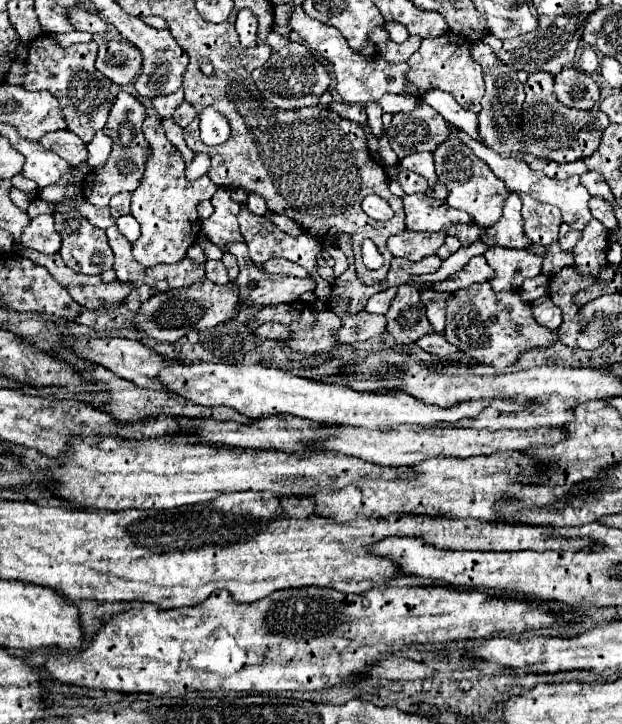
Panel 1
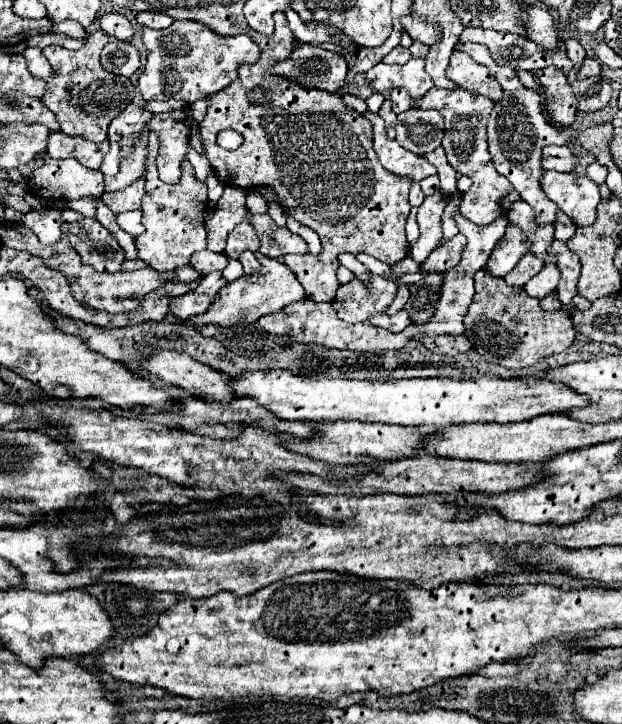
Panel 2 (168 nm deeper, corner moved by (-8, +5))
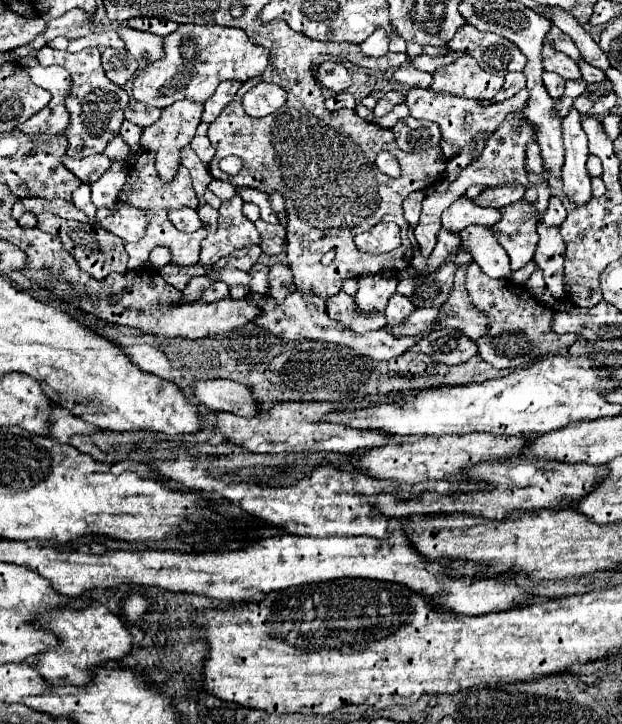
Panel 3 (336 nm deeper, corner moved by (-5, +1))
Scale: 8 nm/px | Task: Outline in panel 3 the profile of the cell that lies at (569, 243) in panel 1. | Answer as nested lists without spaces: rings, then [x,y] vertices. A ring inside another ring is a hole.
[[[551,197],[551,199],[549,199],[549,207],[545,209],[541,221],[543,221],[545,225],[559,227],[559,225],[565,221],[565,217],[567,217],[567,211],[565,211],[565,207],[561,205],[561,201],[559,201],[557,197]]]

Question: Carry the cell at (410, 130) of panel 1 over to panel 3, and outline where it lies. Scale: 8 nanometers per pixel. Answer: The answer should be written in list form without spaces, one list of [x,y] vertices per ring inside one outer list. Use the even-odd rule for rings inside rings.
[[[413,117],[399,119],[397,125],[393,127],[395,141],[401,151],[407,153],[419,153],[429,147],[437,147],[441,141],[439,125],[431,121],[421,121]]]

